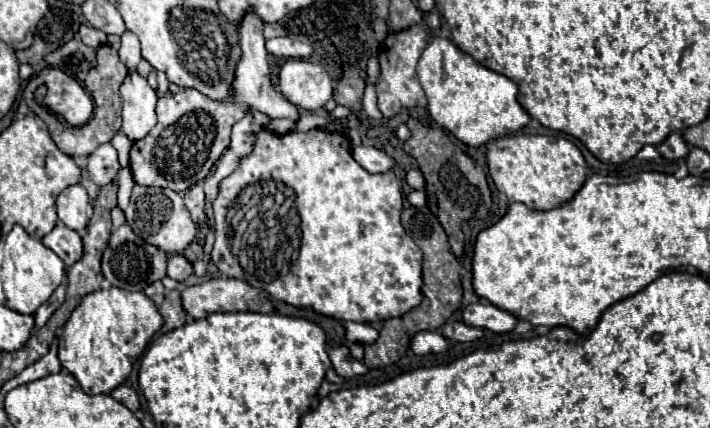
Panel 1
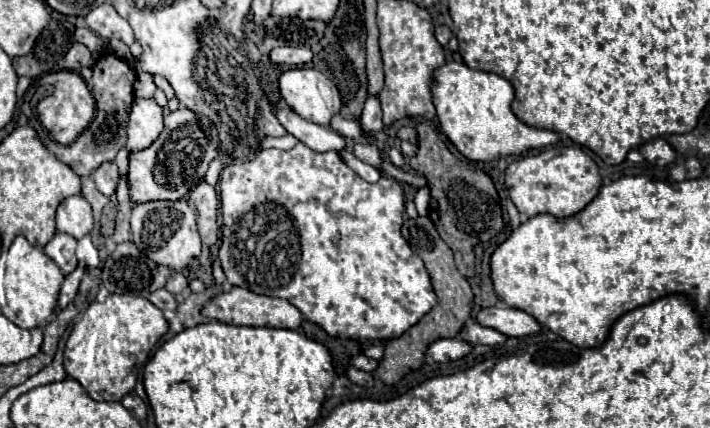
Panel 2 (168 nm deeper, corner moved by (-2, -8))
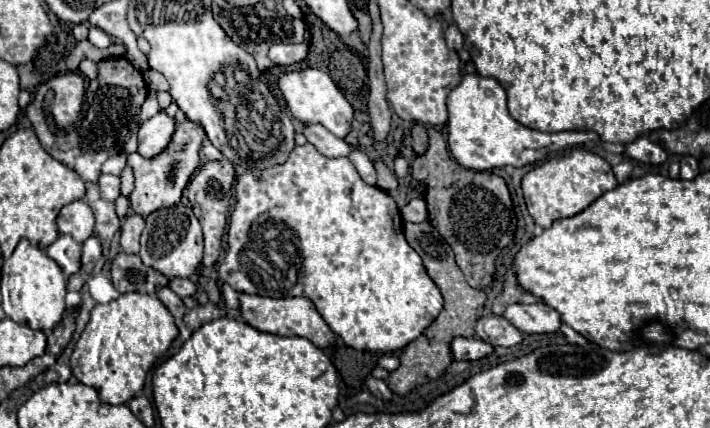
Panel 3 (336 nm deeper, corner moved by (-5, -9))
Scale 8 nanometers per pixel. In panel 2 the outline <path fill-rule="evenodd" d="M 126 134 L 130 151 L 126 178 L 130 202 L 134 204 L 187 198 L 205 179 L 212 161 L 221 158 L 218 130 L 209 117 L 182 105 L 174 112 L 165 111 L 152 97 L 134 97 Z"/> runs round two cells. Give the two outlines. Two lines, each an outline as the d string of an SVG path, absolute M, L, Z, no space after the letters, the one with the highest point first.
M134 97L126 127L126 147L130 152L151 146L164 127L164 113L154 98Z
M180 105L179 109L164 113L164 127L157 140L144 150L129 153L128 180L130 202L139 204L154 200L179 200L189 196L190 192L202 182L212 161L221 158L218 130L209 117L193 113Z

